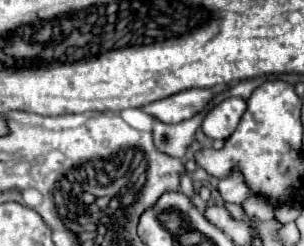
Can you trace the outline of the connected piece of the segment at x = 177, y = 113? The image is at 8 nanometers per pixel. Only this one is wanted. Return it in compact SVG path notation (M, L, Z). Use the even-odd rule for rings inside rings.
M189 89L175 93L167 99L149 103L143 107L143 111L157 117L163 123L179 123L201 113L213 97L215 93L211 89Z

